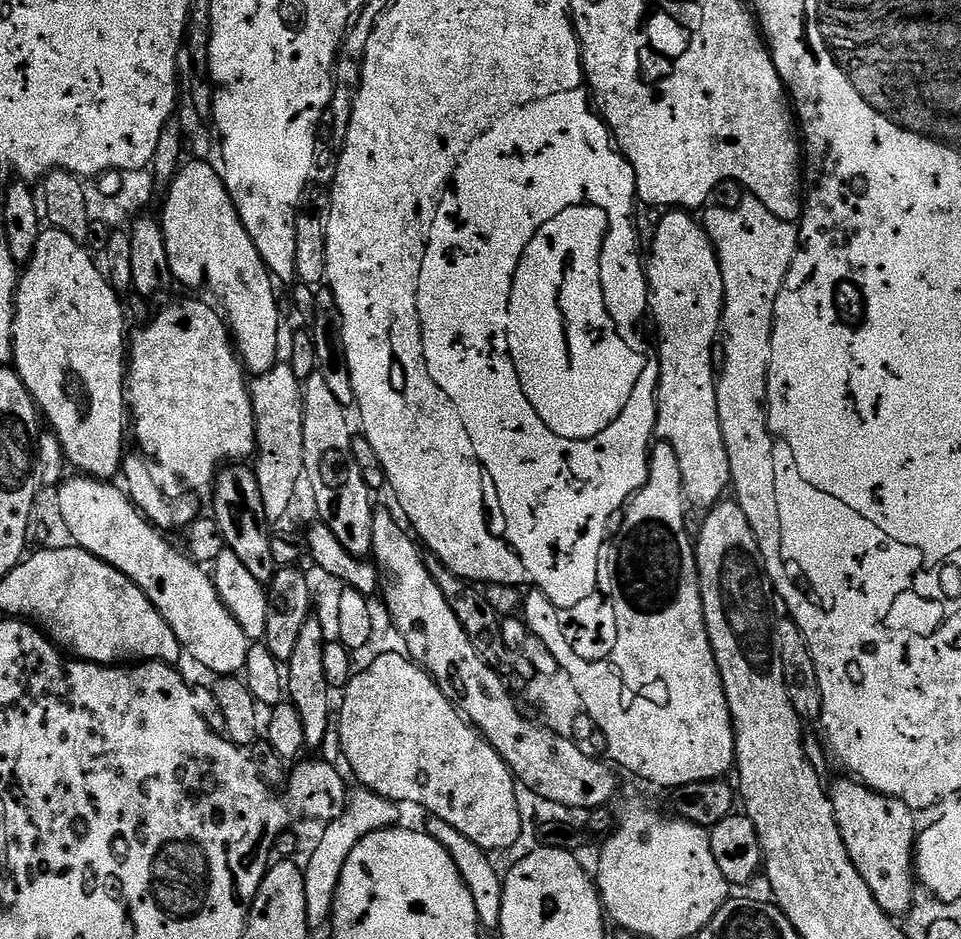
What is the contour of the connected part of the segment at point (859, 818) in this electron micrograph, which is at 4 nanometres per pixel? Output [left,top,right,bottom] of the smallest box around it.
[830,779,918,914]

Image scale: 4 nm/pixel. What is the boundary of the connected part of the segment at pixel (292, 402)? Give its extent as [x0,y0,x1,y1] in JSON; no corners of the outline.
[251,363,304,521]

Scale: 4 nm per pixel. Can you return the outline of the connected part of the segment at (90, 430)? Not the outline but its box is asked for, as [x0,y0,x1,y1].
[12,230,126,482]

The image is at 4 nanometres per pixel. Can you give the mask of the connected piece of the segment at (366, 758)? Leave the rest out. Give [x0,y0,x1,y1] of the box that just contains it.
[338,651,522,854]

